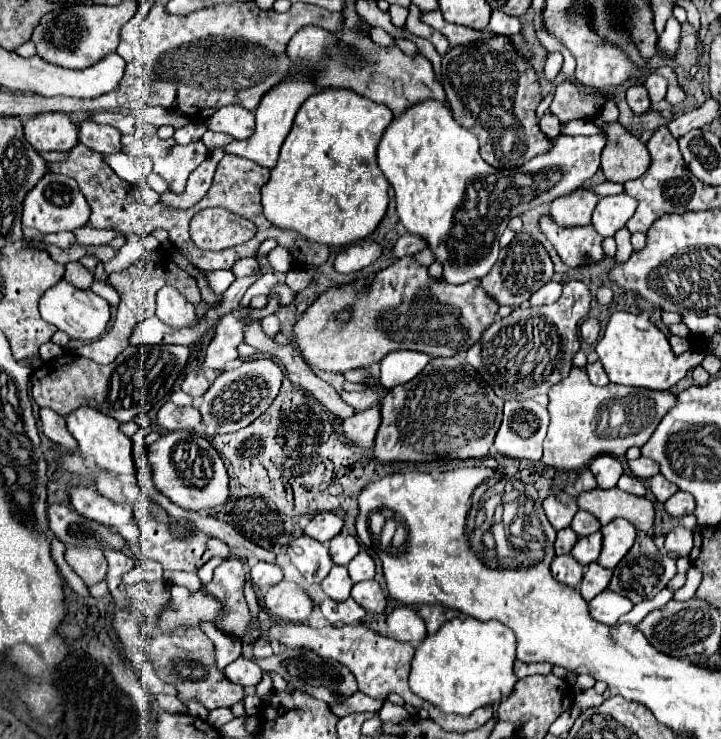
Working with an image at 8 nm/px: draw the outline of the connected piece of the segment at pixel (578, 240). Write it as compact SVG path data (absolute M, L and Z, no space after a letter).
M550 215L540 217L540 231L548 237L560 259L568 267L578 267L584 261L592 263L602 259L602 237L592 225L586 227L560 227Z

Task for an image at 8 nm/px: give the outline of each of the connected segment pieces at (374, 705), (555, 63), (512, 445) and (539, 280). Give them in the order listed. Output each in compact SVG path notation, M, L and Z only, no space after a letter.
M356 691L354 695L350 695L350 697L346 697L346 701L344 703L340 703L340 705L336 705L334 707L334 713L338 715L338 717L344 717L344 715L348 715L348 713L364 713L364 711L378 711L380 709L380 701L372 701L370 697L366 697L364 693L360 693L360 691Z
M550 53L548 55L548 61L544 65L544 79L552 85L558 77L558 71L562 67L562 53Z
M534 399L506 401L504 419L494 439L494 449L506 457L540 461L546 427L548 411Z
M518 233L512 239L512 243L500 251L500 257L496 265L492 267L492 271L484 279L480 279L480 287L484 287L484 291L492 299L496 299L496 303L518 307L520 303L528 301L528 297L534 291L538 291L544 283L548 283L552 279L552 273L554 269L546 249L536 239L528 237L526 233Z

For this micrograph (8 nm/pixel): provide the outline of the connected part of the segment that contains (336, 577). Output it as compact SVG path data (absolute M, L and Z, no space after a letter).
M334 565L328 573L328 577L322 581L322 591L334 599L334 601L346 601L348 599L348 591L352 589L352 579L346 571L346 567Z

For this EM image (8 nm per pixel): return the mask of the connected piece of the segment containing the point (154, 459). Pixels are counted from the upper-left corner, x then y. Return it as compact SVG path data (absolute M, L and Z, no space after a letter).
M192 431L164 433L156 443L148 445L148 461L152 465L156 491L186 511L220 507L228 499L228 473L218 451Z

